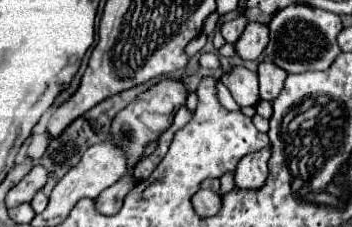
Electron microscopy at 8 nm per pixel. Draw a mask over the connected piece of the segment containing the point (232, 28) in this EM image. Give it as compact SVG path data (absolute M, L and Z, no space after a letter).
M239 16L239 18L231 20L231 22L225 22L225 24L221 26L221 34L223 34L223 38L225 38L227 42L235 44L235 40L241 36L241 32L245 30L245 26L247 26L247 18L245 18L245 16Z

